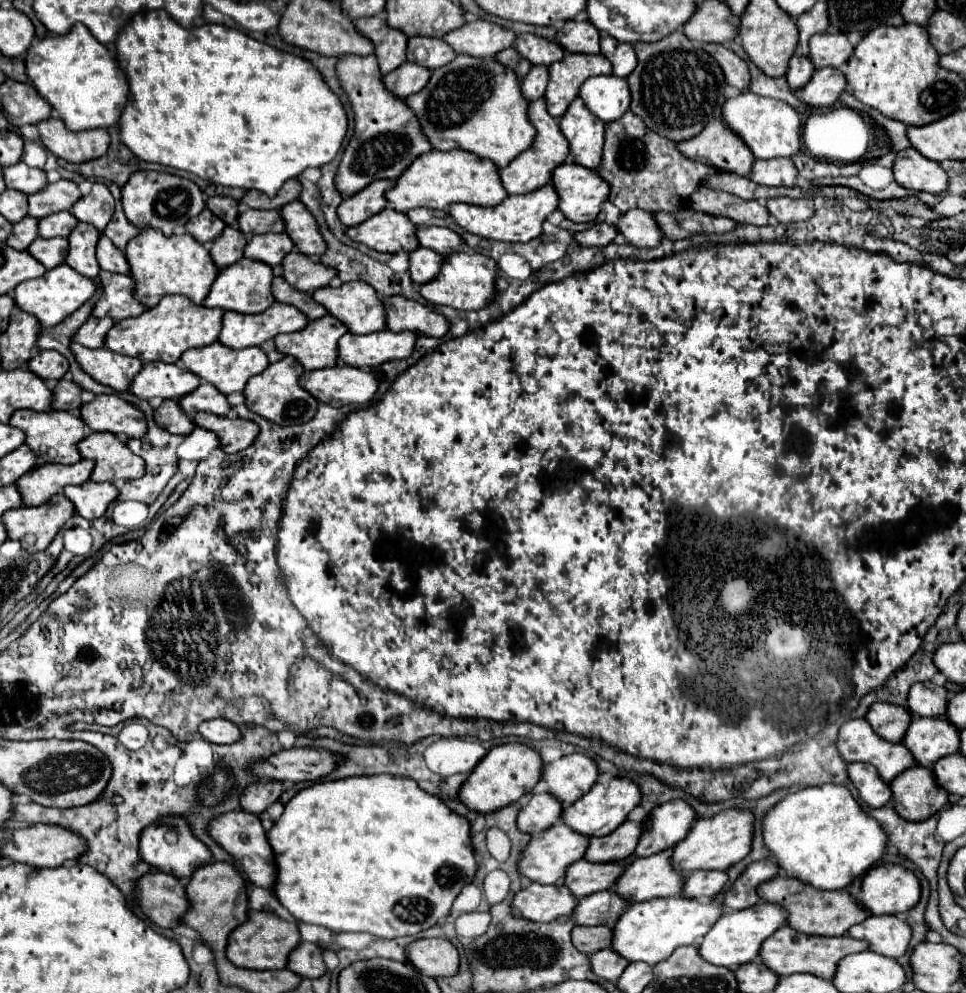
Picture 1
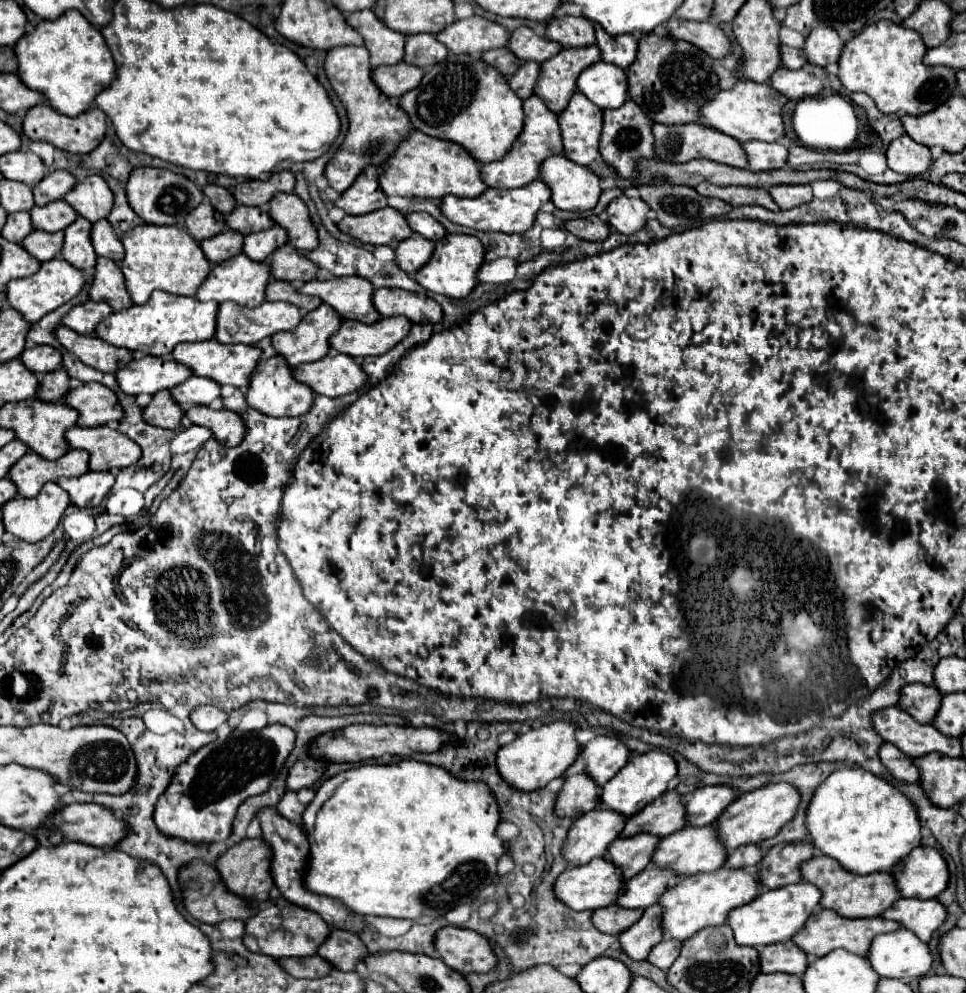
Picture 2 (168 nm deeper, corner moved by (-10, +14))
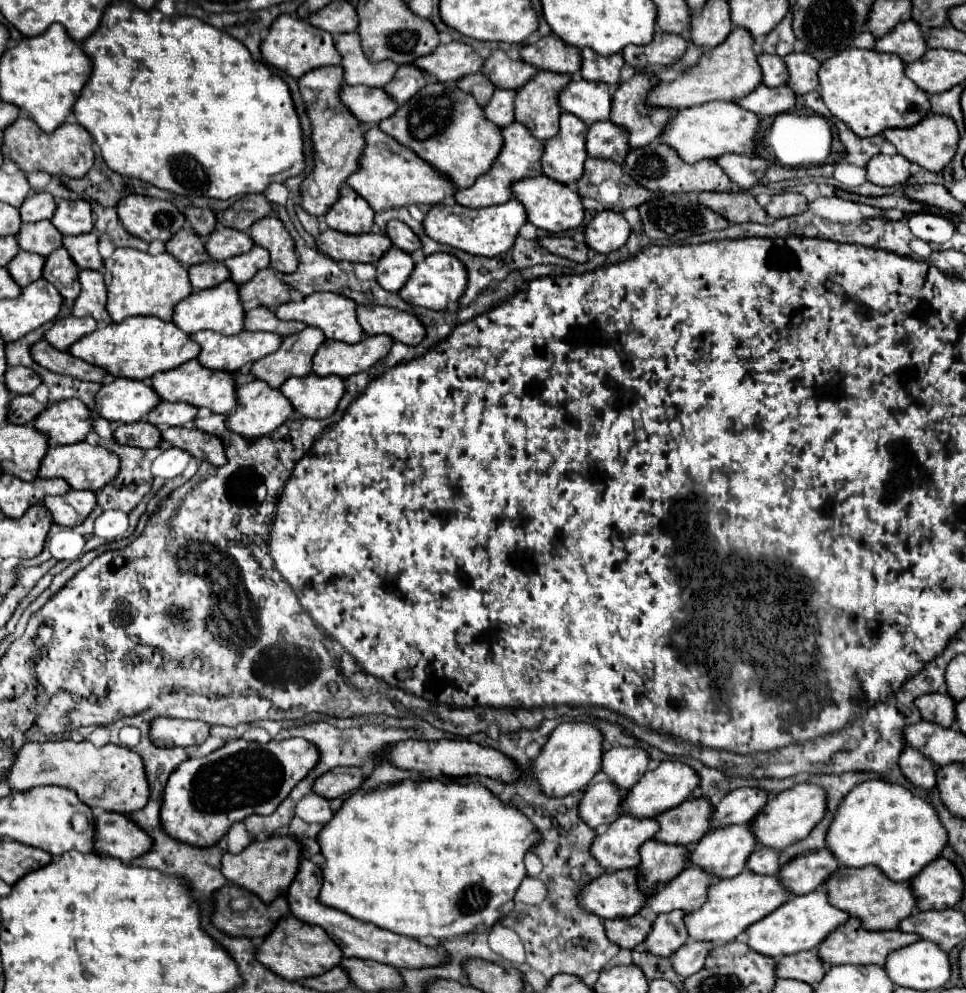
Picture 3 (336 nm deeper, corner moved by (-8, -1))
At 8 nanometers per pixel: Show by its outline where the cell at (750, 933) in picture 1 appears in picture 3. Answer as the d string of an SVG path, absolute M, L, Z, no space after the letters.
M819 888L819 890L813 890L805 896L793 896L791 900L781 904L781 908L773 910L765 918L761 918L759 922L751 924L745 930L747 932L747 946L763 956L773 956L773 958L781 958L781 956L795 954L801 950L813 950L821 944L821 940L829 932L833 932L847 918L849 918L849 914L831 906L827 902L827 894Z

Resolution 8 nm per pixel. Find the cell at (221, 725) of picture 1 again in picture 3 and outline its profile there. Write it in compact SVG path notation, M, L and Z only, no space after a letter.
M155 718L151 722L151 740L161 746L201 746L211 726L201 720L179 720L179 718Z

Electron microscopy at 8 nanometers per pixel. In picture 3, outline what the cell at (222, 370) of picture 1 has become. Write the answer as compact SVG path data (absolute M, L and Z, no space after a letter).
M197 358L165 370L157 372L157 376L151 378L151 386L161 394L163 400L169 402L189 402L193 406L205 406L211 408L215 414L231 414L237 408L237 384L233 372L213 372L211 368L201 366Z

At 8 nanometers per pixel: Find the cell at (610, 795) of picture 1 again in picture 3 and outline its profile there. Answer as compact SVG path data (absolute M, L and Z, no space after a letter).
M677 760L661 762L655 770L647 770L645 776L627 792L627 796L621 800L621 812L631 814L631 816L635 816L639 820L655 818L657 814L685 802L685 798L695 790L697 784L699 784L699 778L689 766L685 766L685 764L677 762Z

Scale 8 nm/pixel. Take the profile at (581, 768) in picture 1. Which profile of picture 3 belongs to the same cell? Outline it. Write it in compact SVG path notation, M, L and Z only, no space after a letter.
M611 748L603 754L601 770L625 794L649 768L649 754L643 748Z

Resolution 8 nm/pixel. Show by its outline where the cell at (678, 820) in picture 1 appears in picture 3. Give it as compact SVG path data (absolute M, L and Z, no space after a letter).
M739 788L713 804L709 818L711 828L725 828L731 824L747 824L767 804L767 792L759 788Z

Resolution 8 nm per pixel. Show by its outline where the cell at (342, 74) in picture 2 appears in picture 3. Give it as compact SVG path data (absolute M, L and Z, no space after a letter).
M323 66L307 72L299 78L301 94L307 102L307 112L313 124L313 144L315 144L315 170L301 184L303 208L313 216L325 216L329 208L339 198L339 188L347 178L359 170L359 160L365 150L365 126L349 112L341 102L343 88L343 68L341 66Z

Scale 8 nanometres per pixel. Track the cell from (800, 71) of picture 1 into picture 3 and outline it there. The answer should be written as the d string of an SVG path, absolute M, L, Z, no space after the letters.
M761 54L759 56L759 66L763 72L763 84L775 88L775 86L783 86L789 76L787 76L787 64L781 56L773 56L773 54Z

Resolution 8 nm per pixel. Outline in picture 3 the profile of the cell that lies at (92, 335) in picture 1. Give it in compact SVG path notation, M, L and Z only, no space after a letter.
M69 316L65 320L57 320L55 326L51 326L45 332L45 340L59 350L69 350L69 346L73 346L83 336L91 334L95 328L97 328L97 322L93 318Z

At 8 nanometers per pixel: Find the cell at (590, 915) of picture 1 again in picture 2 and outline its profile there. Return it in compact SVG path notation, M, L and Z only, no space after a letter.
M649 865L643 873L625 881L617 905L627 909L647 909L657 903L657 897L659 893L663 893L663 889L671 889L671 885L675 885L677 881L679 877L675 877L671 869L655 869L653 865Z

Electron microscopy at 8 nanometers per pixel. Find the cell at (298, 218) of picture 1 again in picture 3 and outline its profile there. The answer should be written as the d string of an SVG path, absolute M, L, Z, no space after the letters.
M265 216L257 224L253 224L251 238L255 240L255 244L269 250L273 270L283 274L297 270L299 260L295 252L295 242L277 216Z

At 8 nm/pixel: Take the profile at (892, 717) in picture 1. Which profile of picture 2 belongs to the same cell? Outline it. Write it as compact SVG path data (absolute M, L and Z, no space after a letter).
M911 683L903 687L899 707L913 715L919 723L931 723L935 719L935 713L939 711L941 699L943 695L933 685Z

